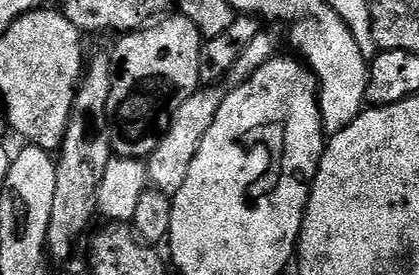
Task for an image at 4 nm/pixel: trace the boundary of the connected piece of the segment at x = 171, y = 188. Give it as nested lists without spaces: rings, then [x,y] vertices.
[[[223,84],[204,85],[193,96],[189,96],[189,100],[181,104],[181,108],[177,108],[171,127],[165,132],[155,151],[146,159],[147,176],[154,189],[174,196],[181,184],[185,184],[189,164],[193,164],[193,156],[197,156],[197,148],[201,148],[201,140],[205,140],[205,132],[213,128],[213,120],[228,96],[229,90],[225,87]]]

